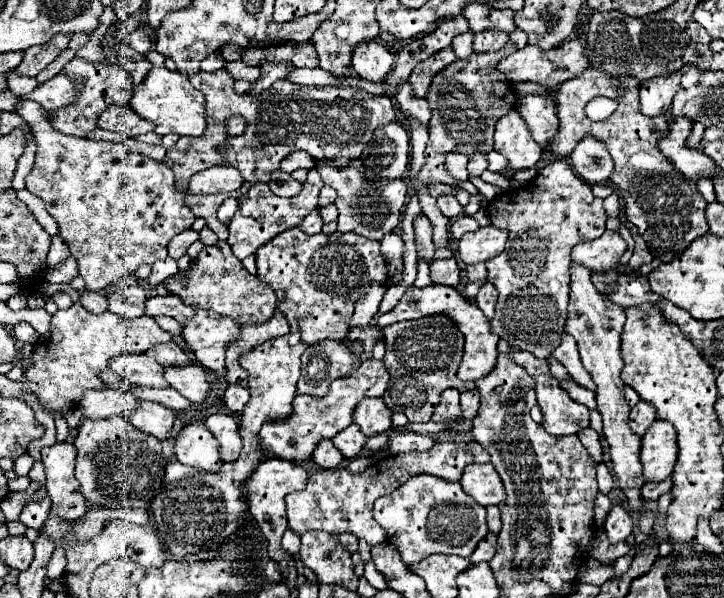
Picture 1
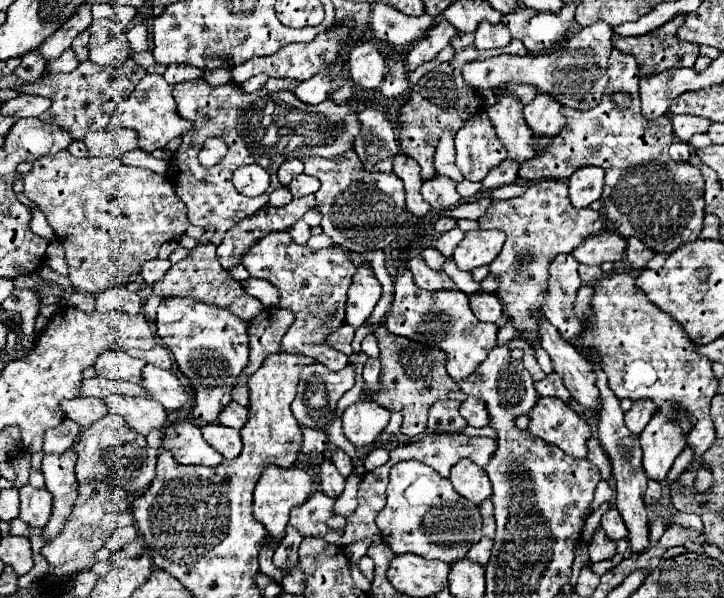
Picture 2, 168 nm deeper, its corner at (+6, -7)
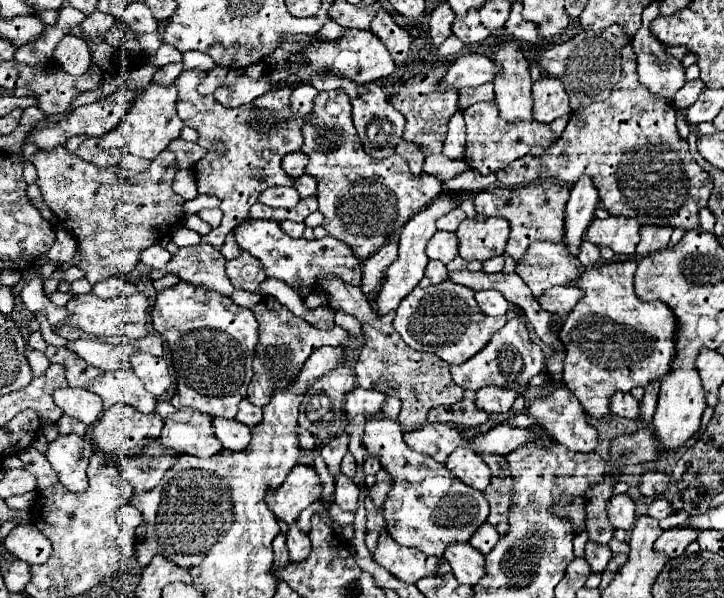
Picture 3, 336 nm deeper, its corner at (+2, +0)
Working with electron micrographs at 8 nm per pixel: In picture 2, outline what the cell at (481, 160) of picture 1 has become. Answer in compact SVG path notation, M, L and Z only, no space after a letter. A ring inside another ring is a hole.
M485 111L467 119L467 123L455 135L457 167L469 181L483 181L487 173L507 159L507 149L497 139Z

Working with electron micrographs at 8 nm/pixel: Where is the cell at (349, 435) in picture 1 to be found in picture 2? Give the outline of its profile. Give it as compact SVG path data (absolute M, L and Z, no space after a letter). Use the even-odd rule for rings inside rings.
M337 449L335 453L333 453L333 457L331 457L331 461L333 461L333 465L337 467L337 471L343 475L343 477L349 477L351 475L351 471L353 471L353 465L351 465L351 459L341 451L341 449Z

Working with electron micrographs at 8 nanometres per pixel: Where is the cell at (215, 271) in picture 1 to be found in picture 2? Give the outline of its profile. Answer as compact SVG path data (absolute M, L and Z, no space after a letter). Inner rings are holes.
M197 243L189 255L171 265L171 269L167 271L167 275L163 279L159 279L155 285L153 285L153 293L155 295L161 295L161 297L183 297L183 295L191 295L199 301L205 301L205 303L215 303L227 311L231 311L233 315L239 315L247 321L255 319L255 315L259 315L259 311L263 311L263 305L259 299L247 295L241 287L241 283L233 281L229 271L225 271L217 257L215 257L215 247L211 243Z

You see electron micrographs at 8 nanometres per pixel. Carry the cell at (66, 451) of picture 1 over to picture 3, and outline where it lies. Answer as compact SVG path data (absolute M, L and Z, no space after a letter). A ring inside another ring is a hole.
M77 434L59 436L49 444L45 456L55 468L59 482L69 492L83 492L87 488L87 462L93 454L93 444Z

